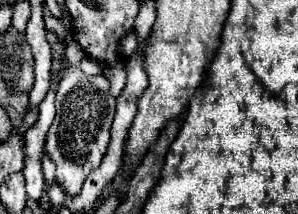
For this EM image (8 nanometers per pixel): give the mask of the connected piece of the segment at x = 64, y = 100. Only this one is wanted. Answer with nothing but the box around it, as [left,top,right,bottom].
[45,40,115,196]

